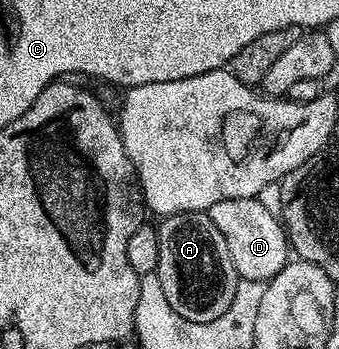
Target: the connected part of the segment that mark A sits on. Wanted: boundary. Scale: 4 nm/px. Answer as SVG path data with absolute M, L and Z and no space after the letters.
M209 212L171 213L159 221L162 222L157 222L156 228L160 257L156 272L168 307L188 319L188 323L212 323L212 319L220 319L228 311L232 295L236 295L240 278Z

